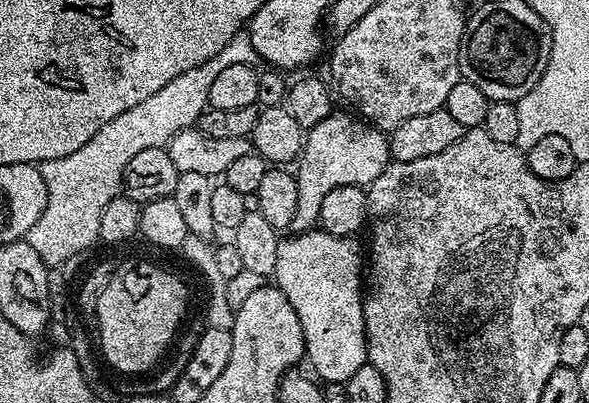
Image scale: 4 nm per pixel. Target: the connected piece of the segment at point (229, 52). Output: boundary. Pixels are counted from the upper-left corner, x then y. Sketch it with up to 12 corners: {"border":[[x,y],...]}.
{"border":[[249,32],[41,162],[46,206],[24,240],[58,261],[98,241],[128,162],[197,126]]}

